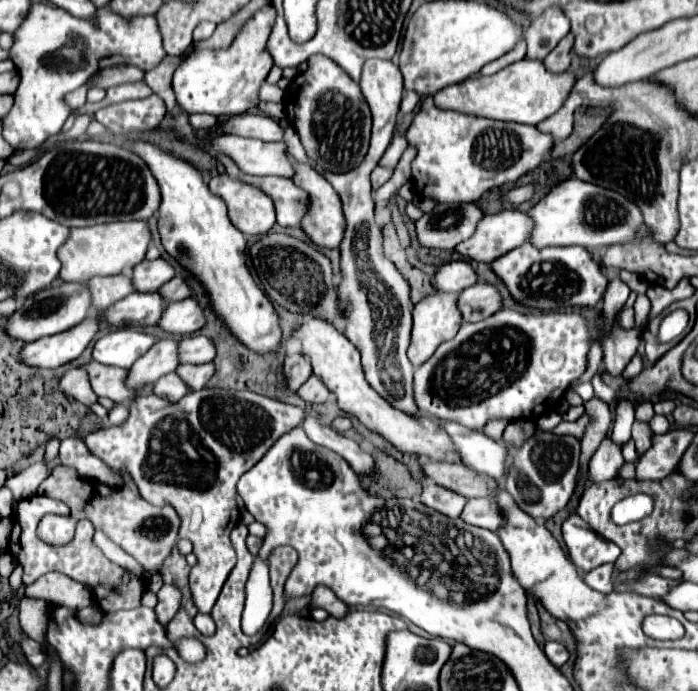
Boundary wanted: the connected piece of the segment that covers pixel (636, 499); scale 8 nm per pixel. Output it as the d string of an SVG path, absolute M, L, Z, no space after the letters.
M634 494L624 500L620 500L612 508L612 520L618 526L630 524L630 522L640 522L642 518L650 516L654 510L654 498L648 494Z

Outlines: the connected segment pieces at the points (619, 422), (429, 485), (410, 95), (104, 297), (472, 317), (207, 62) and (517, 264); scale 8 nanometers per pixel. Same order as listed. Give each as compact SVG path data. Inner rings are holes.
M628 398L616 400L616 418L612 424L610 438L620 444L620 440L630 440L630 430L634 422L634 404Z
M424 480L422 504L426 504L428 508L432 508L432 510L436 510L448 518L458 518L464 510L466 498L448 490L448 488L442 488L434 480Z
M406 90L404 92L404 98L402 98L402 106L400 106L400 112L402 114L408 114L416 108L416 104L420 102L420 96L414 92L414 90Z
M116 274L116 276L96 276L88 280L88 288L92 288L92 302L96 308L108 308L114 302L126 298L128 294L136 292L132 278L128 274Z
M478 282L460 294L460 310L464 322L476 322L492 316L502 308L502 294L488 282Z
M264 6L234 36L232 44L222 50L198 50L186 56L172 78L172 90L176 94L178 104L188 114L214 114L220 118L230 118L238 114L246 114L256 108L260 102L258 92L264 84L268 72L274 66L272 56L266 50L266 40L274 26L274 8Z
M524 242L520 248L500 256L500 260L494 260L492 270L506 282L518 304L540 310L554 310L562 306L598 306L610 282L602 264L582 246L536 248L530 242Z

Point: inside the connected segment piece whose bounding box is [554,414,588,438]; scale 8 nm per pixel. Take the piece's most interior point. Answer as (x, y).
(577, 427)

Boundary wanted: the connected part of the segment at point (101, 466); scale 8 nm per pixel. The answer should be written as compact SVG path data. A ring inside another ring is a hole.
M70 436L64 438L60 444L60 462L68 468L74 468L80 476L88 478L88 480L100 480L106 486L122 486L122 482L118 482L118 472L114 472L110 466L106 466L102 460L94 458L86 444L82 442L80 436Z

